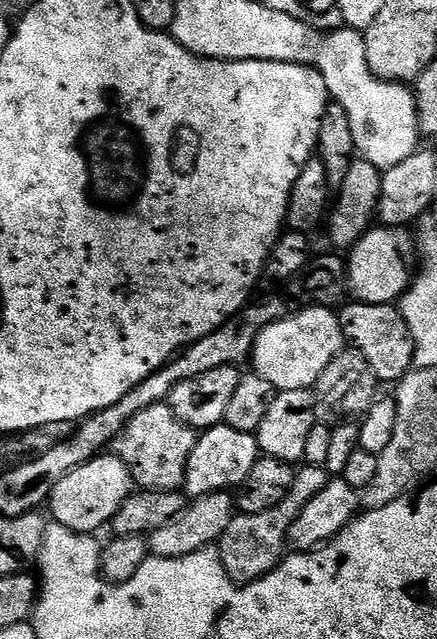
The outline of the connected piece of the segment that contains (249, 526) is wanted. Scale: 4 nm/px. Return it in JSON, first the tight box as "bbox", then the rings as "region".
{"bbox":[217,465,329,584],"region":[[[304,465],[296,473],[291,487],[283,499],[273,508],[256,514],[236,513],[231,519],[229,528],[225,528],[223,535],[219,537],[217,549],[219,559],[225,568],[225,572],[231,577],[232,583],[246,584],[256,582],[261,576],[269,573],[274,566],[278,566],[285,557],[285,549],[288,545],[287,532],[293,520],[299,515],[301,508],[305,506],[325,486],[329,475],[322,466]]]}

